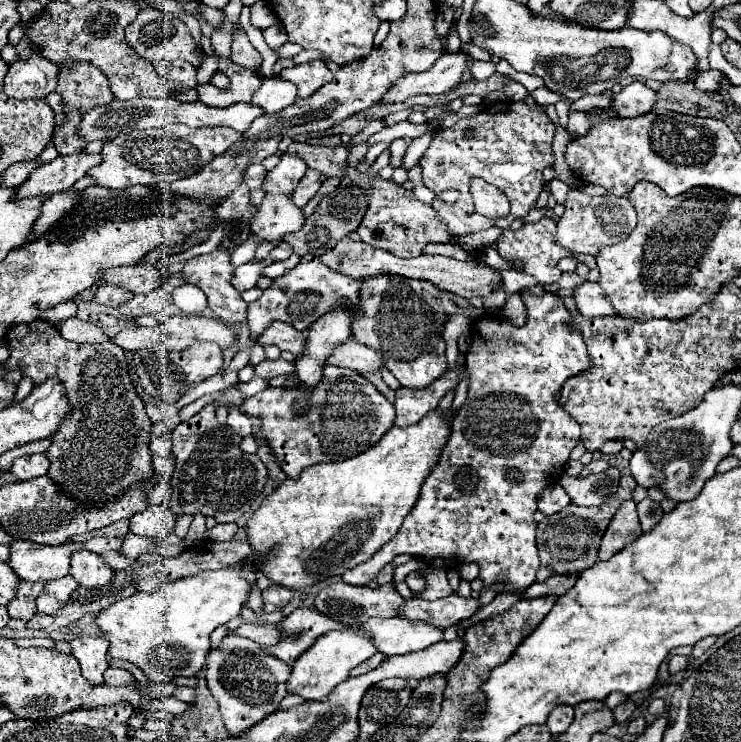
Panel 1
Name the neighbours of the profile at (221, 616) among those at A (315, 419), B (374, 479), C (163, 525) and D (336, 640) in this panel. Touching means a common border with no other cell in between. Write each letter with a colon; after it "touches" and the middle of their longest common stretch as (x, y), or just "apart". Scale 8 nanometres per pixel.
A: apart
B: touches (259, 568)
C: apart
D: apart

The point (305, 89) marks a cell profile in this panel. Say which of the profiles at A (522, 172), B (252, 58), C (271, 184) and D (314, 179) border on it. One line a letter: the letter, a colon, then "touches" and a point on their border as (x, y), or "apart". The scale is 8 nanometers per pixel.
A: apart
B: apart
C: apart
D: apart

